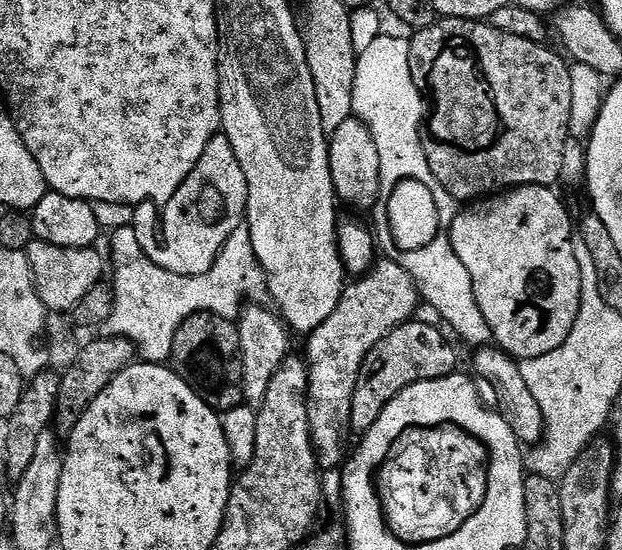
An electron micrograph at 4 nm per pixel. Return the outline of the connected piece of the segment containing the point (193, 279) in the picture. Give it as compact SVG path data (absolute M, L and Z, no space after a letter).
M245 226L237 228L231 238L227 238L211 270L198 276L176 276L153 263L141 249L141 240L133 228L121 228L111 237L113 313L107 328L112 335L130 340L139 349L140 359L150 364L165 364L172 357L173 339L187 318L208 314L233 320L246 303L249 279L259 272L249 229Z

